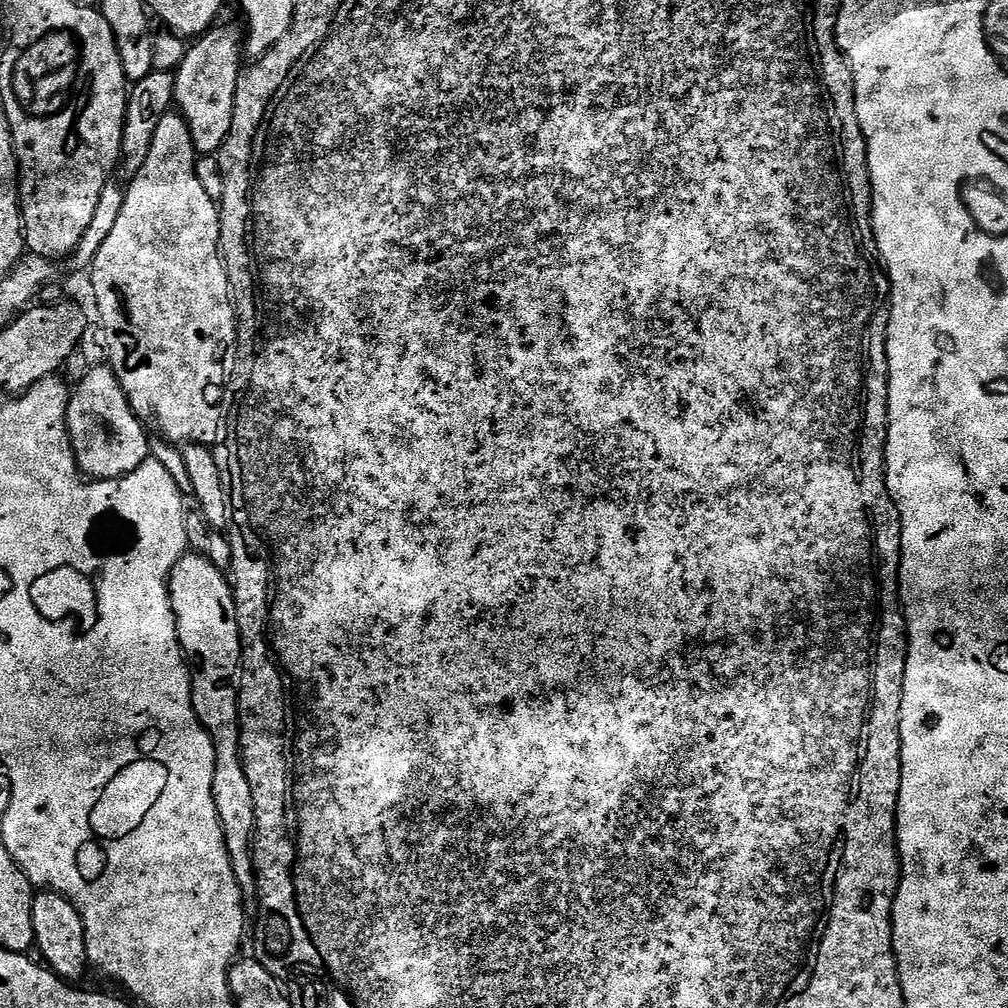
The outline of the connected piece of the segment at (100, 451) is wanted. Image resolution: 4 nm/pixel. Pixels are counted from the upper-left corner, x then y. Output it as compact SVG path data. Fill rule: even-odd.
M111 367L92 368L71 389L68 401L68 436L72 439L72 448L76 451L76 465L81 473L92 480L119 480L128 476L150 456L150 436L144 433L145 425L133 412L116 373Z

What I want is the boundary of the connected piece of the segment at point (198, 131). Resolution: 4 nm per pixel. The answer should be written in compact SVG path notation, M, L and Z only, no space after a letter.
M220 22L209 28L193 44L187 49L184 60L174 72L176 78L176 99L174 104L179 115L183 116L184 121L190 126L190 138L194 142L197 153L201 157L211 157L213 154L219 153L220 149L224 147L226 138L230 134L230 126L234 118L236 87L242 75L240 55L243 57L246 52L246 36L241 29L239 32L234 25Z

